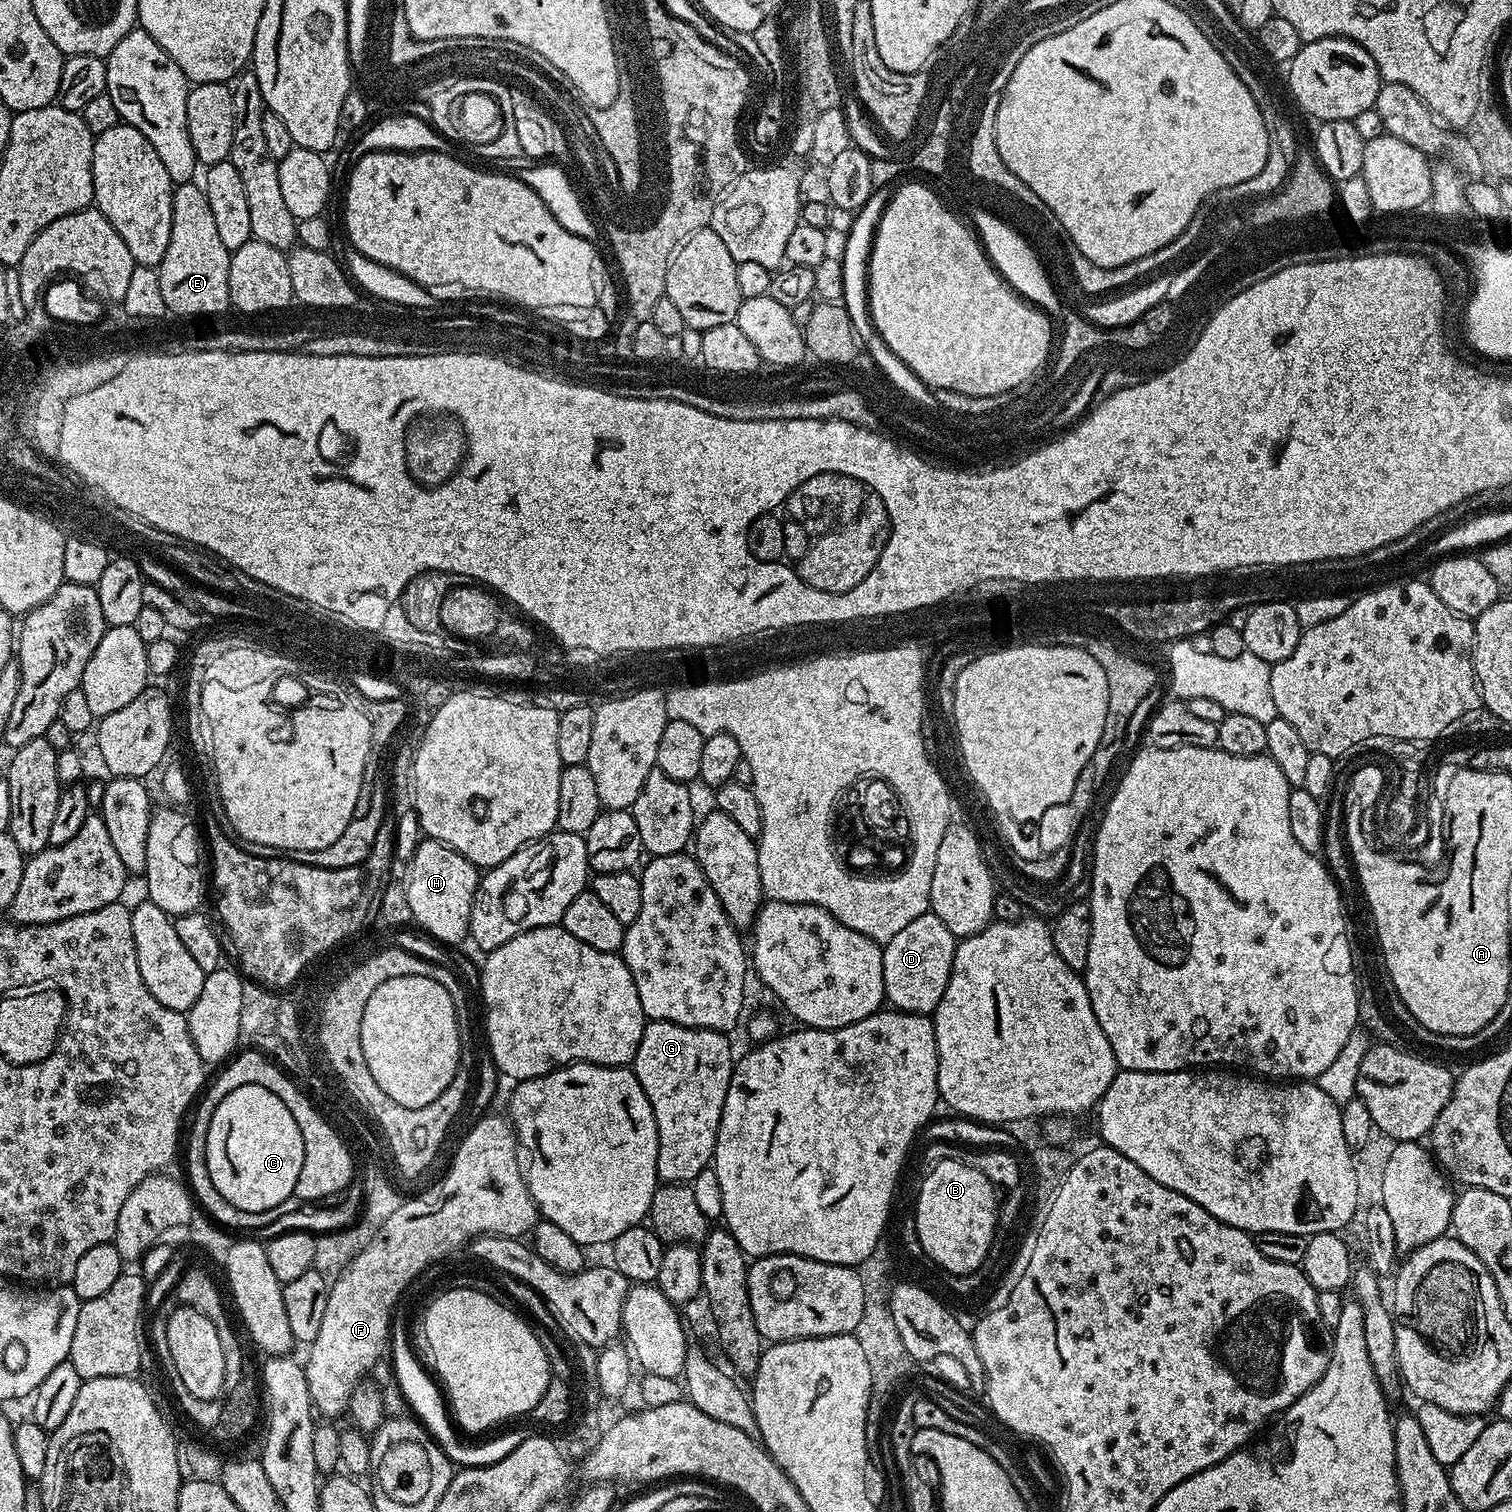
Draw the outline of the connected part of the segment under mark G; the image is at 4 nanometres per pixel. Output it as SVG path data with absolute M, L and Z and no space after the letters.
M653 1020L644 1025L642 1042L630 1067L654 1110L658 1130L658 1177L665 1184L688 1184L713 1163L722 1106L726 1102L726 1090L734 1067L734 1055L728 1039L722 1032L678 1026L665 1020Z

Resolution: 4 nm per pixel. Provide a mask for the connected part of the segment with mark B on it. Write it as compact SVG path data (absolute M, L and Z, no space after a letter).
M960 1159L944 1160L927 1169L928 1177L920 1184L920 1193L916 1196L914 1215L917 1224L917 1236L920 1239L920 1251L928 1255L940 1268L945 1268L947 1275L968 1276L979 1273L987 1261L991 1240L995 1236L998 1195L997 1189L986 1178L978 1174L974 1166L966 1166Z

